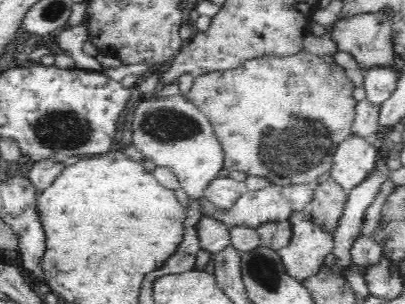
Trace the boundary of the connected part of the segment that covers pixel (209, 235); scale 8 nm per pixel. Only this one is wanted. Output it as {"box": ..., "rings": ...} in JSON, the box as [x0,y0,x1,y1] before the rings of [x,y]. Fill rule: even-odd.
{"box":[193,211,230,254],"rings":[[[203,211],[193,223],[193,231],[193,236],[202,251],[213,254],[230,245],[225,223],[210,218]]]}

